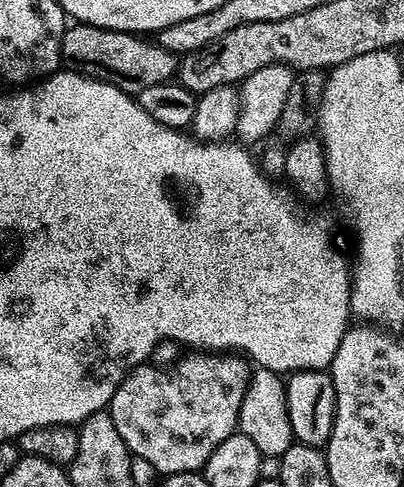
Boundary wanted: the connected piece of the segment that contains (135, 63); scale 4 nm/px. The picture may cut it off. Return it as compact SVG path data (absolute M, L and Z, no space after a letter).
M73 22L65 26L60 58L71 70L129 93L139 93L142 89L150 89L150 85L167 83L178 71L175 53L162 49L162 45L151 38L131 31L102 29L89 23Z

